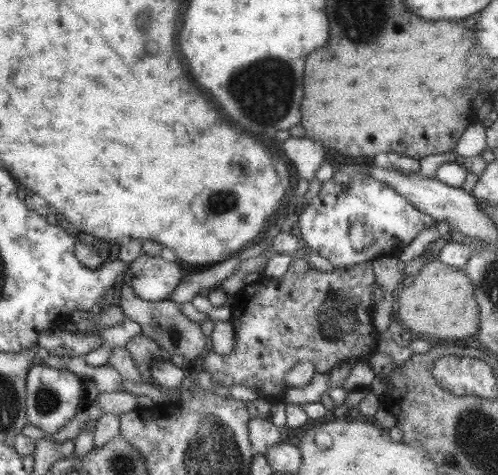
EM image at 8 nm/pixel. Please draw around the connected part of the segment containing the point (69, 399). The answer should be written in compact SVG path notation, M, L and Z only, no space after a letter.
M36 364L28 368L26 374L26 419L29 424L43 430L45 434L55 434L86 405L83 380L71 371L64 368L57 370Z

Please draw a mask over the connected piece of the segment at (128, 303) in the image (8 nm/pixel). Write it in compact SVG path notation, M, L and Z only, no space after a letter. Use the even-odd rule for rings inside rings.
M123 284L119 306L125 317L139 324L141 334L152 339L158 348L165 350L170 356L179 355L186 361L190 361L199 356L205 346L206 336L201 333L199 324L185 317L174 302L167 302L165 299L144 301L135 296L131 286Z

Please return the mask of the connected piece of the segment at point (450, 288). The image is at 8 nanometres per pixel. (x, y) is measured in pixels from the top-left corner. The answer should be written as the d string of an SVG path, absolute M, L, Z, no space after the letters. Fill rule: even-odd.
M437 259L424 263L411 285L397 296L397 318L405 330L423 334L436 343L473 335L478 329L478 310L467 275Z

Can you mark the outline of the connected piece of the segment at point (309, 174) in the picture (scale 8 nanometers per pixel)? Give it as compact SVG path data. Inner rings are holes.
M289 138L281 144L281 150L285 158L289 158L289 162L293 164L297 176L305 182L313 180L315 171L325 156L323 148L307 138Z

